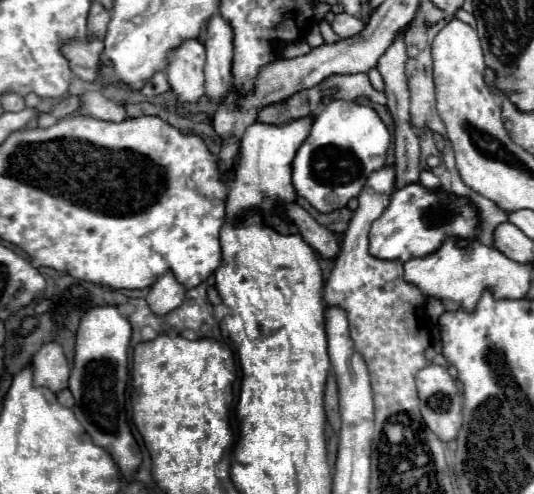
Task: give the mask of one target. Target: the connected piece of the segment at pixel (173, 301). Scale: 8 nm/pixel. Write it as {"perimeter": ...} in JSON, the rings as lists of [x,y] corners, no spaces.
{"perimeter":[[[172,271],[164,273],[152,287],[150,287],[150,293],[146,295],[146,301],[150,305],[150,309],[156,313],[156,315],[166,315],[170,313],[172,309],[176,309],[178,305],[182,305],[184,297],[186,297],[186,287],[182,287]]]}

